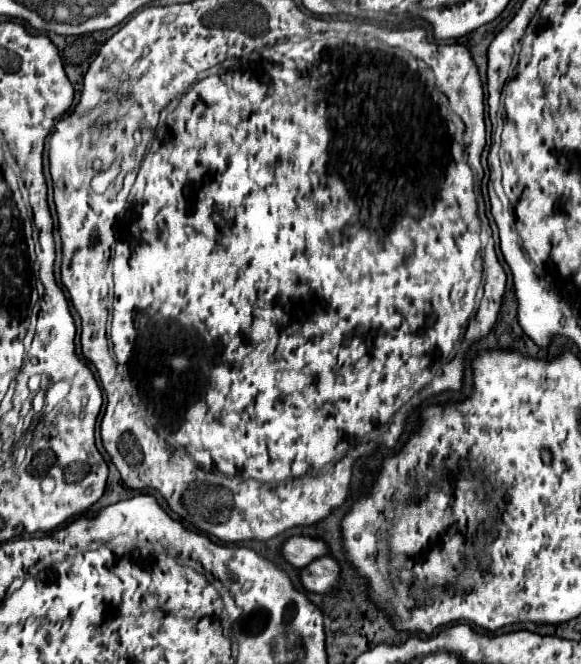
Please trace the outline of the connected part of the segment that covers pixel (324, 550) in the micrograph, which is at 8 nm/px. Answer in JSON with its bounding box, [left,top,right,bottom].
[283,537,329,567]

